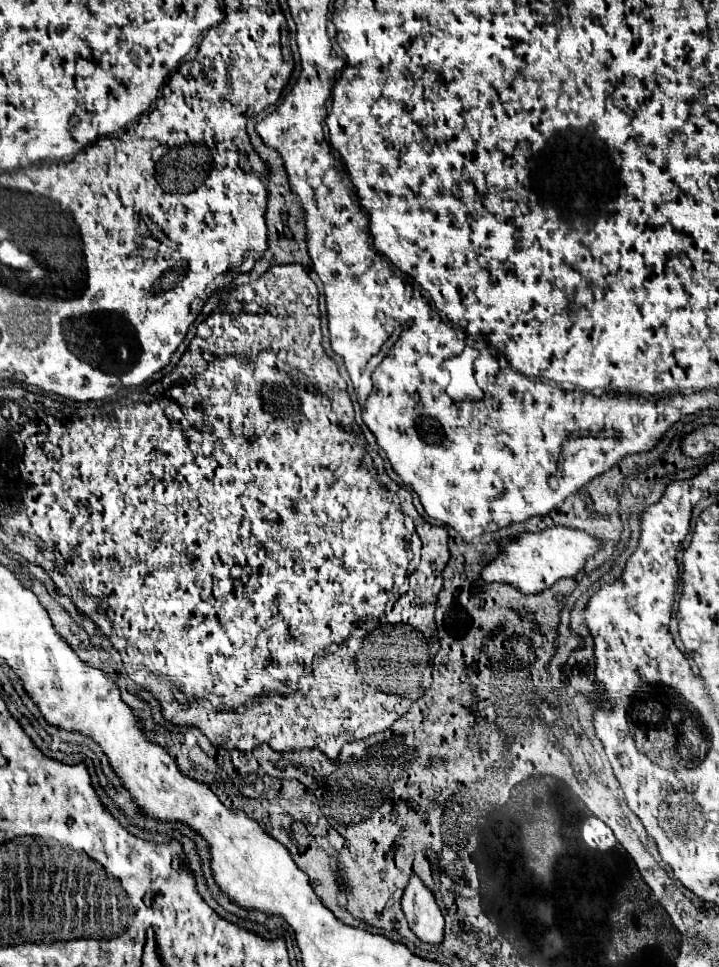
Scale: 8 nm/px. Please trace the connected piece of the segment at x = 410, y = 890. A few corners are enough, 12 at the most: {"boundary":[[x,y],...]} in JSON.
{"boundary":[[413,876],[403,914],[425,944],[443,942],[443,914]]}

